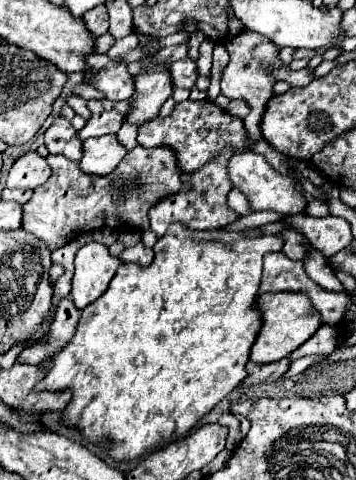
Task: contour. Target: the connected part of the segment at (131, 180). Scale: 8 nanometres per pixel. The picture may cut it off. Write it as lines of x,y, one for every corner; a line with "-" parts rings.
137,144
123,156
113,174
105,176
85,174
79,170
77,162
71,162
65,156
49,154
47,162
53,174
45,186
33,190
33,198
23,206
21,228
41,238
49,250
57,250
75,236
101,228
147,232
149,210
159,200
191,190
191,184
181,180
183,172
177,164
177,154
169,146
145,148

